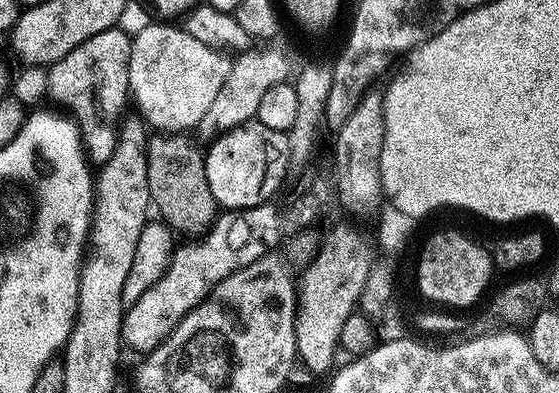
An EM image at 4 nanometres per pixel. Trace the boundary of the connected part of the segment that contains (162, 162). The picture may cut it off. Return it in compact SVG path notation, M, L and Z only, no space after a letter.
M178 131L152 133L148 136L148 164L146 177L148 178L148 198L161 220L172 228L173 232L186 231L190 237L207 232L216 221L218 204L214 193L210 193L210 181L206 181L206 165L204 164L204 151L194 140L191 134Z

